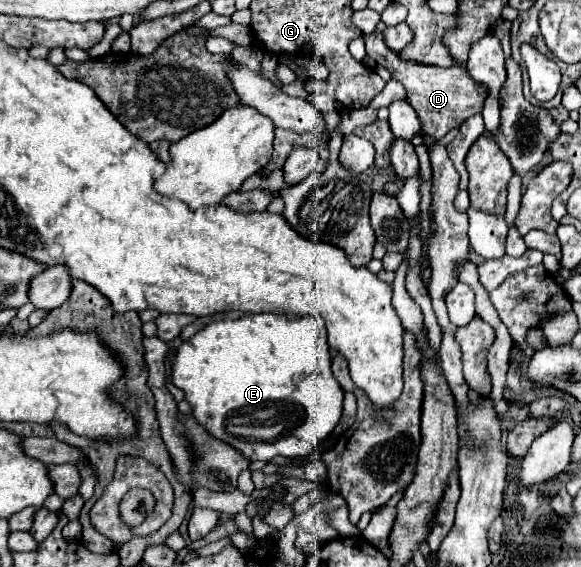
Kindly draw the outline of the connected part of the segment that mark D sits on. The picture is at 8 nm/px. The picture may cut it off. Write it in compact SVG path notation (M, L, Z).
M380 32L364 36L364 42L366 42L368 58L372 58L376 64L384 66L392 74L392 78L398 80L406 88L406 98L420 118L422 132L428 134L430 138L438 140L450 128L454 128L454 126L462 124L466 118L482 112L486 92L476 86L476 82L470 78L470 74L464 68L460 68L460 66L440 68L440 66L428 66L428 64L402 60L398 52L390 50L386 46L384 36Z

